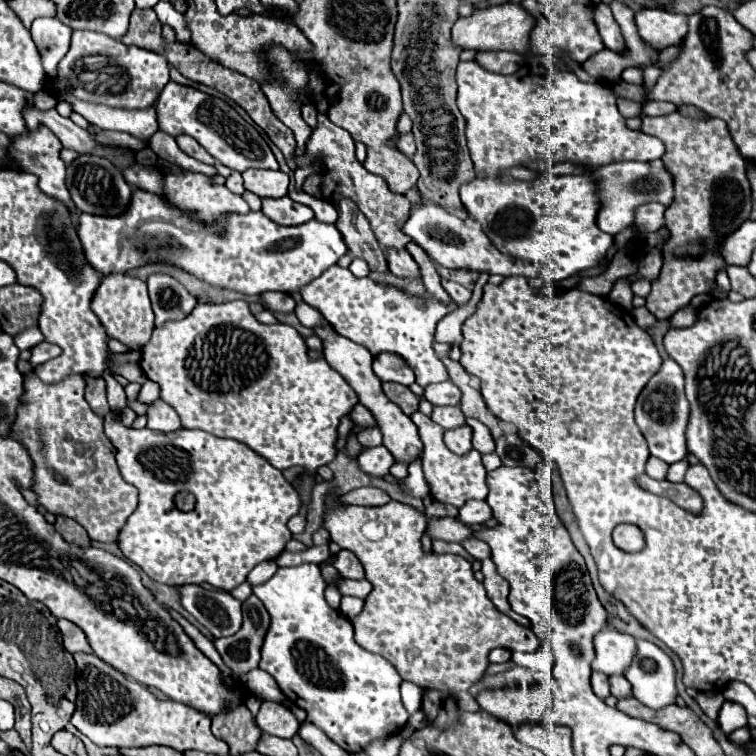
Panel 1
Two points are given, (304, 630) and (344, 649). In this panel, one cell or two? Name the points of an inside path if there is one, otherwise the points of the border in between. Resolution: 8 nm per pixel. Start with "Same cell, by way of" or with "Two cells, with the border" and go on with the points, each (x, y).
Same cell, by way of (336, 649)

